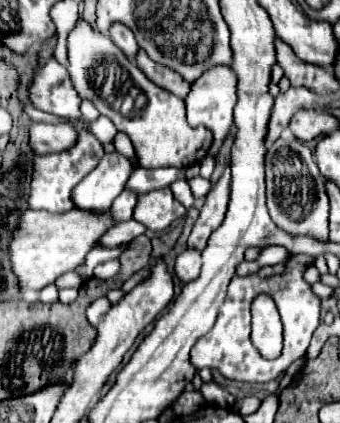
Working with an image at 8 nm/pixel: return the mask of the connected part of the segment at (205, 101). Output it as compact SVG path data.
M214 65L210 67L198 81L192 83L192 89L186 97L186 115L190 125L204 125L212 131L212 147L208 149L210 157L216 157L220 153L220 147L224 145L230 129L234 127L232 111L236 105L236 75L228 65Z

